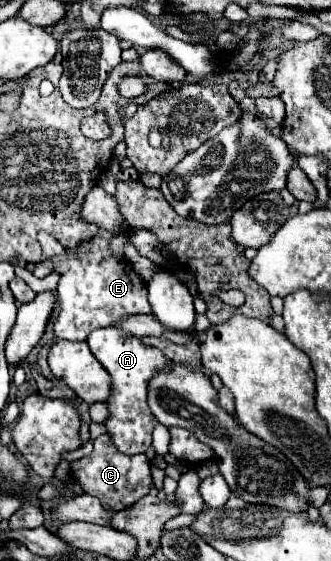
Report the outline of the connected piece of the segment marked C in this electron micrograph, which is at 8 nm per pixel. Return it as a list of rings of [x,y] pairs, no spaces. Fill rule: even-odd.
[[[99,436],[93,440],[93,452],[87,458],[71,462],[71,474],[79,480],[83,492],[97,496],[105,510],[123,510],[137,502],[141,496],[149,494],[151,488],[151,466],[145,454],[127,456],[113,448],[109,436]]]

